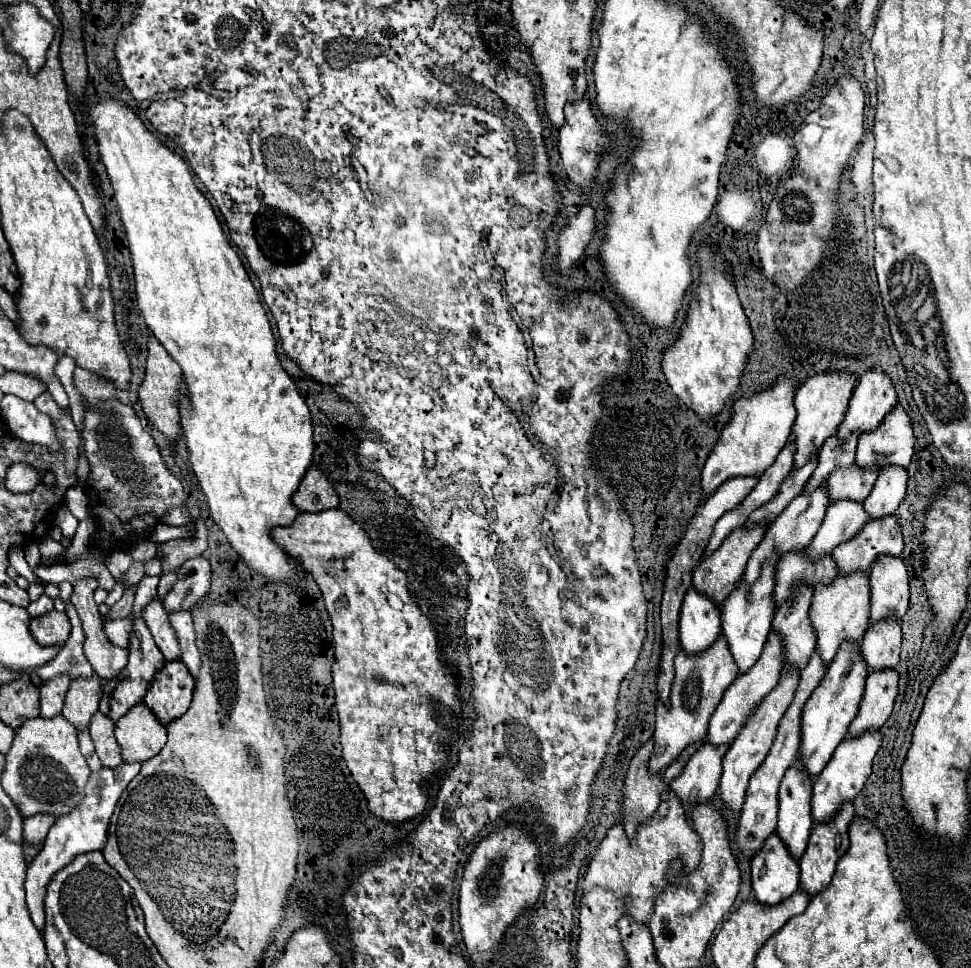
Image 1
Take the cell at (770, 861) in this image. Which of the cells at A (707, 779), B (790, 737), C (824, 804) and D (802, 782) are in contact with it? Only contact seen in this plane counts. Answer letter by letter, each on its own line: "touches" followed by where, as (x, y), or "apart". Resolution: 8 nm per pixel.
A: apart
B: touches (762, 845)
C: apart
D: touches (785, 846)

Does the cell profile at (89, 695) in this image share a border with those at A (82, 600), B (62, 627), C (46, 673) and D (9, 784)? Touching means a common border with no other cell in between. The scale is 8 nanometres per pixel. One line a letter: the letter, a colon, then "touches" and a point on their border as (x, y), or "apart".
A: touches (99, 677)
B: apart
C: touches (83, 677)
D: touches (68, 721)

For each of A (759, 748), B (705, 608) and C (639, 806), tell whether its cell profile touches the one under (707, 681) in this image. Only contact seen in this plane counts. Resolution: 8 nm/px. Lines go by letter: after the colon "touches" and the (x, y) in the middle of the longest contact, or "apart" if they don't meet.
A: apart
B: touches (701, 650)
C: touches (649, 760)

